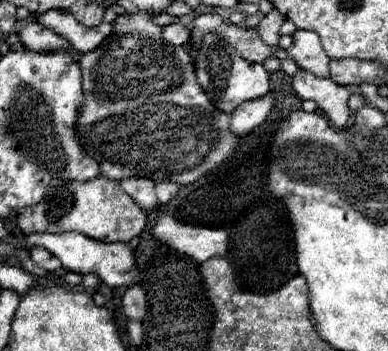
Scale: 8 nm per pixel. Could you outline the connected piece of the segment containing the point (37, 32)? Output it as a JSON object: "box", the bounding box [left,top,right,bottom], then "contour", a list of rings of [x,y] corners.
{"box":[19,22,79,60],"contour":[[[29,22],[25,24],[19,32],[19,42],[27,48],[27,50],[35,50],[35,52],[47,52],[47,50],[69,50],[73,54],[75,60],[79,60],[79,52],[75,52],[71,48],[71,44],[67,44],[67,40],[63,40],[61,36],[57,36],[55,32],[43,28],[37,22]]]}

